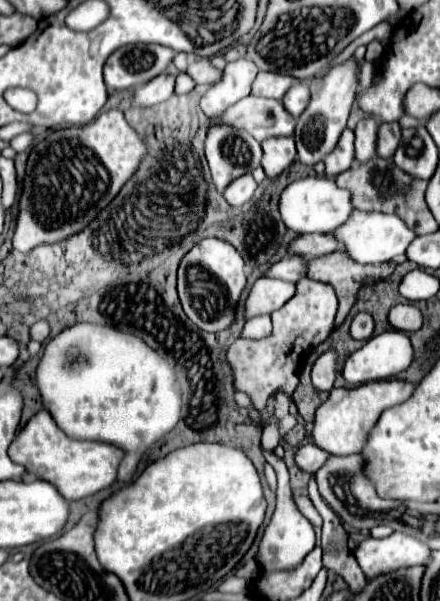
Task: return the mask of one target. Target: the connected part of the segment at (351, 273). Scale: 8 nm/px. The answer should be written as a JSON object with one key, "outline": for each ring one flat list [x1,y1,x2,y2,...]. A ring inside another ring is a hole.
{"outline":[[336,251,330,255,322,255,318,259,308,259,306,267,308,267,306,277,314,281,330,283,334,287,338,301,340,301,338,315,336,315,336,327,338,327,346,319,350,307,354,305,358,289,362,285,372,285,376,281,386,279,388,275,392,275,396,265,392,263,360,265,352,261,346,253]]}

